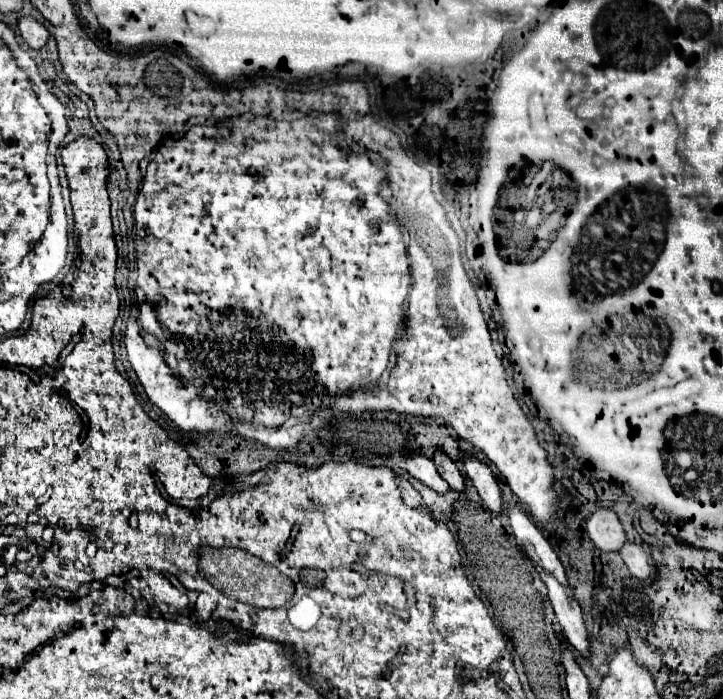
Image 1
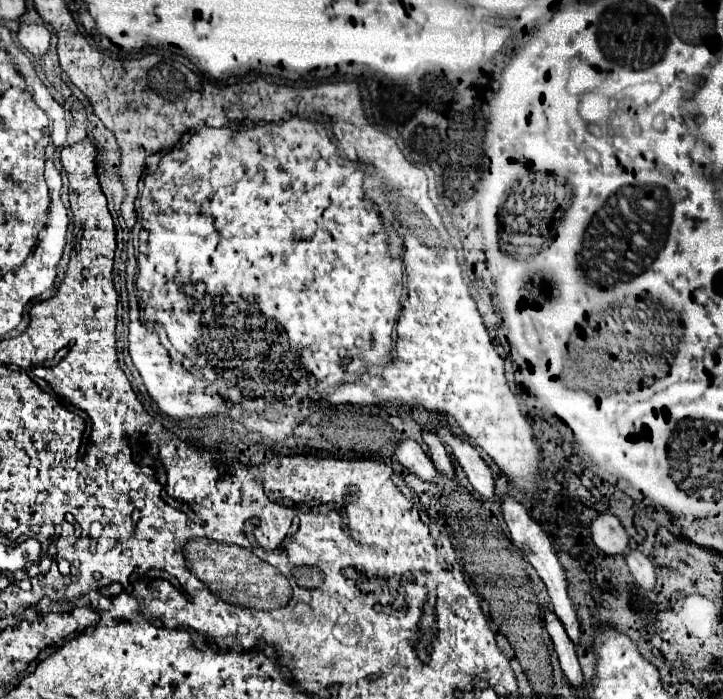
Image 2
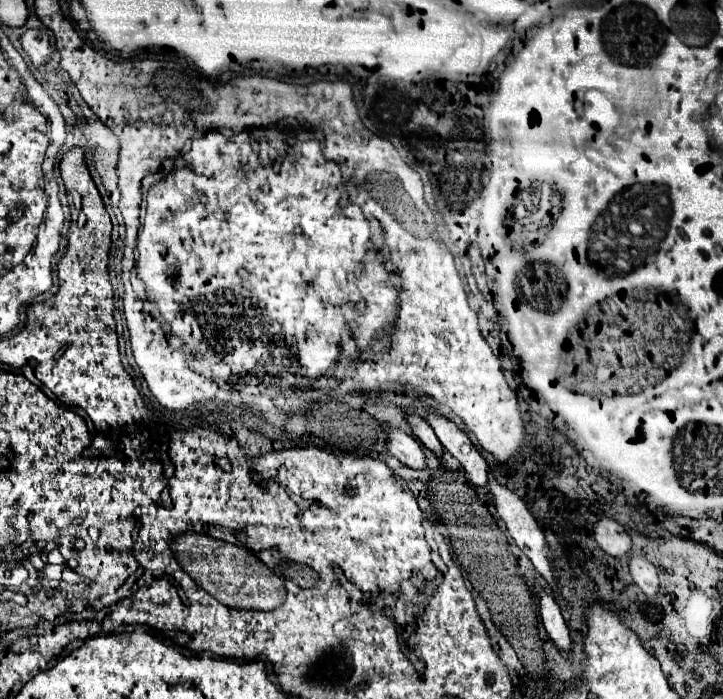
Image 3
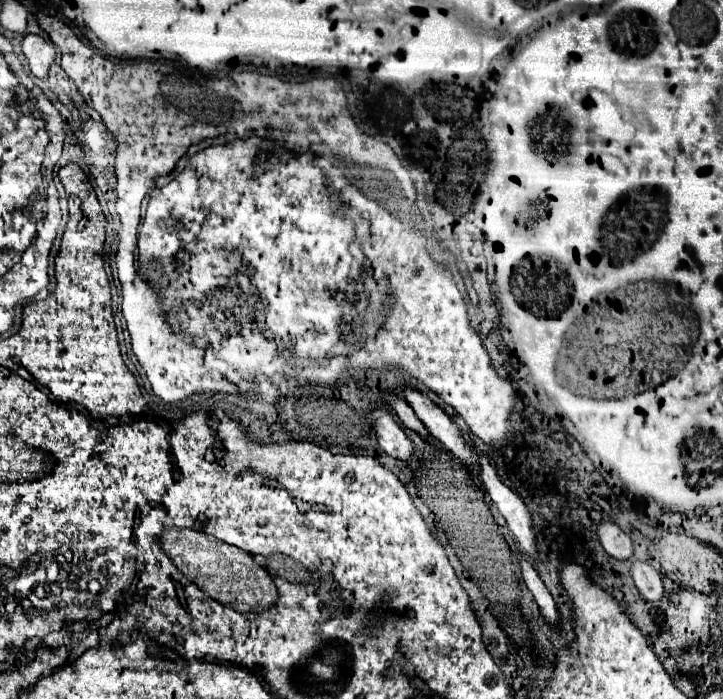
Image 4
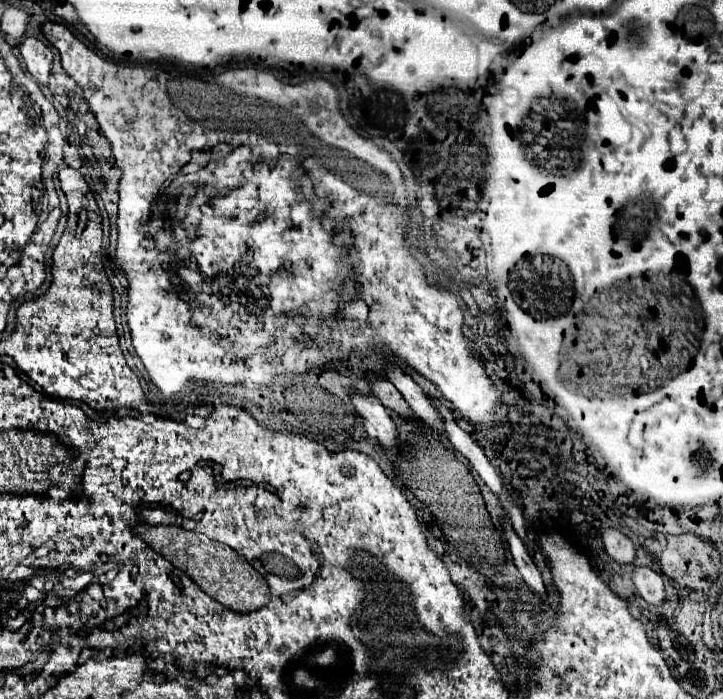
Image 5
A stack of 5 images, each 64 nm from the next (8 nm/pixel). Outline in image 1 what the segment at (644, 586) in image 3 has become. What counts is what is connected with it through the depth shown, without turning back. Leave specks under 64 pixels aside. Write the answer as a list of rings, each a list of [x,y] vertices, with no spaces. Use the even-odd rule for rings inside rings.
[[[624,542],[624,546],[620,548],[620,556],[624,560],[624,564],[628,566],[628,570],[644,580],[650,576],[650,564],[648,564],[648,554],[638,546],[638,544],[632,544],[632,542]]]

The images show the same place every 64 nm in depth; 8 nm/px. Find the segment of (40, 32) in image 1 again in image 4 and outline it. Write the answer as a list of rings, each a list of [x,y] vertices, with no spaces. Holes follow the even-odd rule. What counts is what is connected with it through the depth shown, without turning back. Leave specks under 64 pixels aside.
[[[26,34],[22,40],[22,52],[28,58],[32,74],[36,74],[38,78],[44,78],[48,72],[48,66],[54,60],[54,46],[38,34]]]

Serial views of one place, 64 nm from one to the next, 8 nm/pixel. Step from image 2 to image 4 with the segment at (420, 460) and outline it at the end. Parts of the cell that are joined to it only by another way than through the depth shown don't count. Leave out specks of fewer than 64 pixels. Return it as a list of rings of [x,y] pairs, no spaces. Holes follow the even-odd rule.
[[[382,410],[374,412],[374,430],[386,454],[404,462],[410,462],[414,458],[416,450],[412,440],[404,434],[404,430],[392,420],[388,412],[382,412]]]

